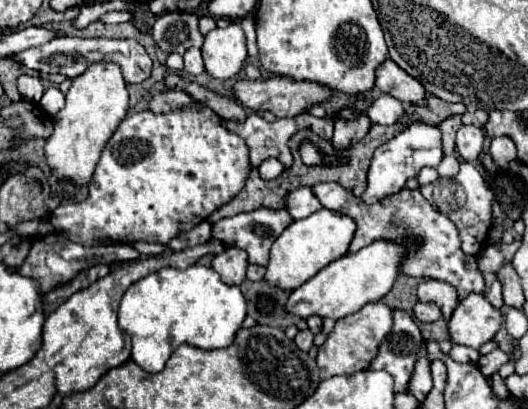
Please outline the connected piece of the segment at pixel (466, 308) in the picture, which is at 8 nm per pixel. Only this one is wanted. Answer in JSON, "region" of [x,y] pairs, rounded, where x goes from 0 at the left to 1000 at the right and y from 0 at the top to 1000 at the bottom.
{"region":[[[888,719],[873,733],[847,787],[847,812],[858,841],[911,851],[926,836],[953,787],[953,768],[938,758],[911,719]]]}

